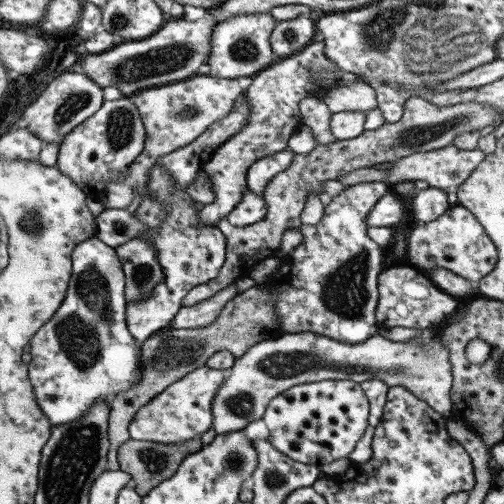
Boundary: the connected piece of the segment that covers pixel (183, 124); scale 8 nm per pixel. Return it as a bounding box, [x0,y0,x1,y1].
[99,72,242,209]

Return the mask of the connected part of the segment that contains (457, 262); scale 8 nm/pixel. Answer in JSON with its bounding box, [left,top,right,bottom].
[405,204,497,284]

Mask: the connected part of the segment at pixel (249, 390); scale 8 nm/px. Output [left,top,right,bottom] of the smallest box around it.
[211,328,451,434]

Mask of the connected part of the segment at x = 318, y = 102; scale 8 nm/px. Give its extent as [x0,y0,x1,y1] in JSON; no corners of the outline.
[298,97,336,145]

